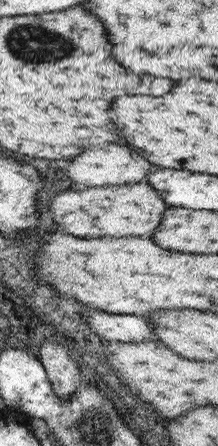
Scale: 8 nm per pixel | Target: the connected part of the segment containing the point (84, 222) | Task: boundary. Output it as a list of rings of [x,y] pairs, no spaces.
[[[147,181],[133,185],[105,185],[83,187],[81,191],[65,191],[55,195],[49,207],[55,223],[59,223],[67,233],[83,239],[131,235],[152,237],[168,208],[168,203],[160,197],[159,191]]]

